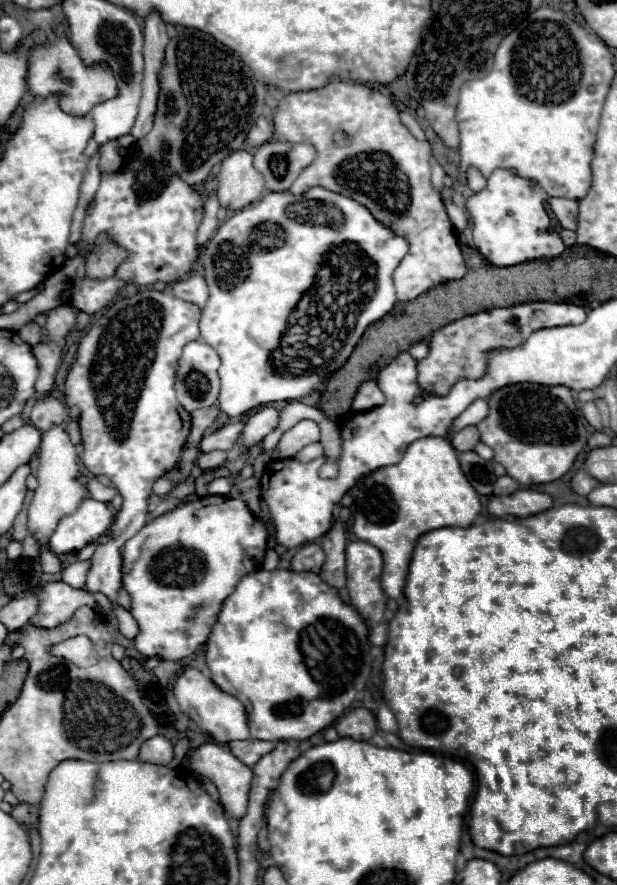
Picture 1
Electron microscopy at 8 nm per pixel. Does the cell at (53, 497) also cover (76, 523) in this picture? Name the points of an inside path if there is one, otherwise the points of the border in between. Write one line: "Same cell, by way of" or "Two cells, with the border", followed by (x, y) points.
Two cells, with the border (63, 557), (51, 550), (49, 540), (55, 533), (62, 517), (70, 516), (73, 512), (76, 512), (82, 501), (88, 497)

